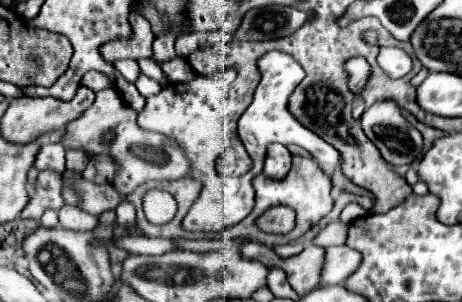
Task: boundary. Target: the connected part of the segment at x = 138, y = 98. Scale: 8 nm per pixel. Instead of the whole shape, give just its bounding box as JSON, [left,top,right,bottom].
[116,77,144,111]

